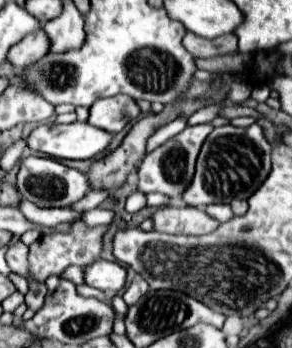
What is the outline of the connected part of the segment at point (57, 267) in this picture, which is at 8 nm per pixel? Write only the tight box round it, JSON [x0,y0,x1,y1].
[29,221,109,283]

